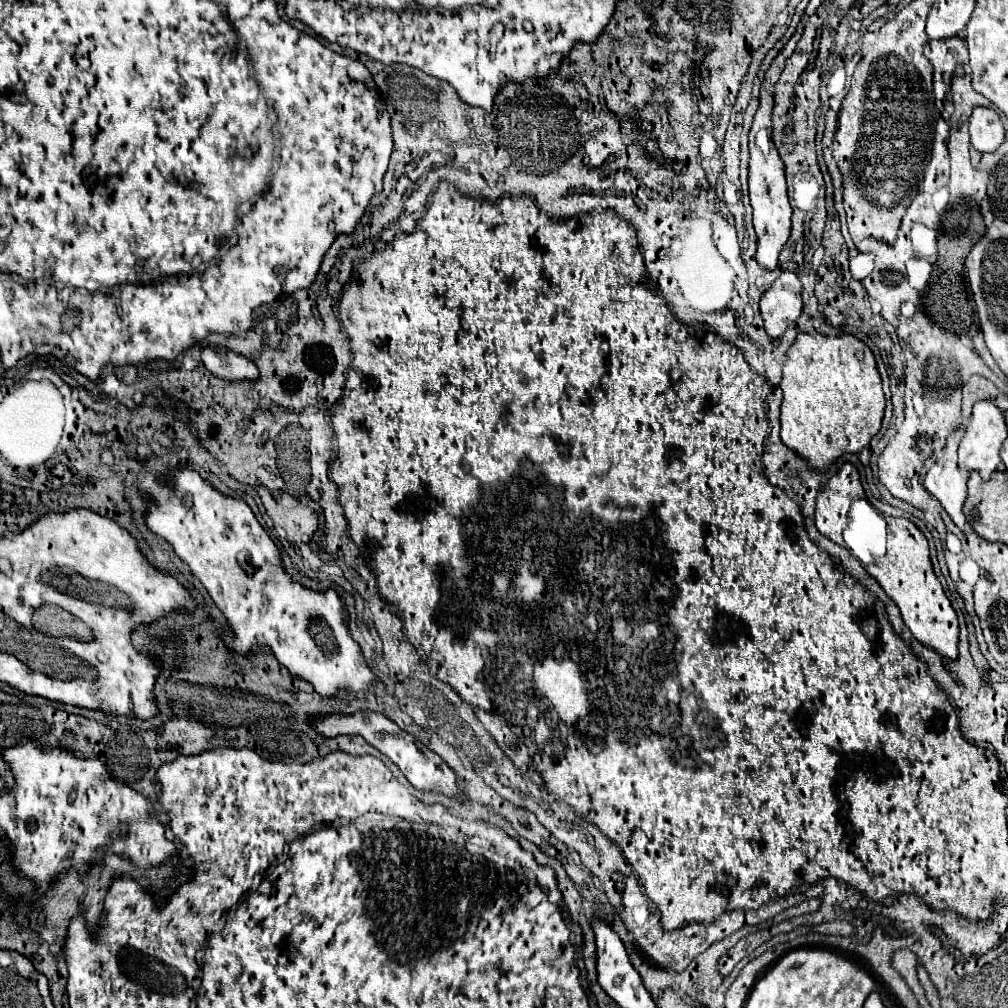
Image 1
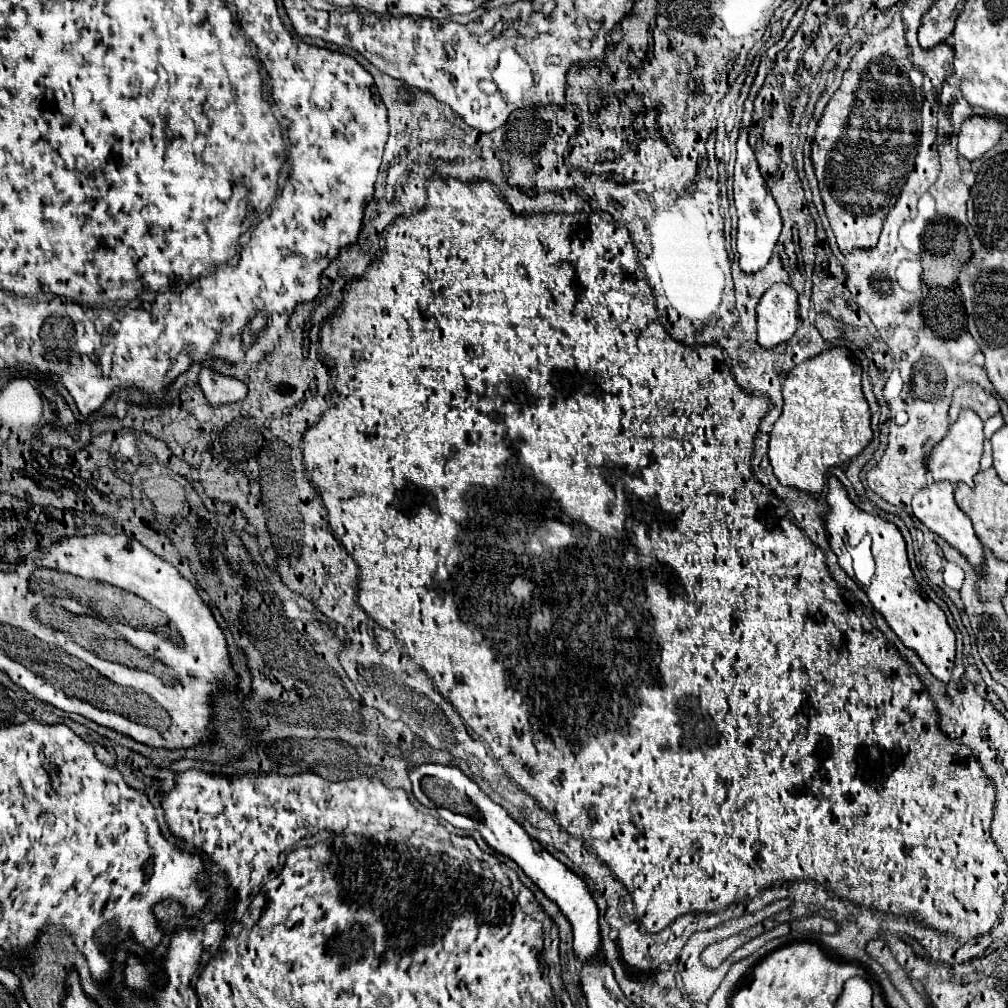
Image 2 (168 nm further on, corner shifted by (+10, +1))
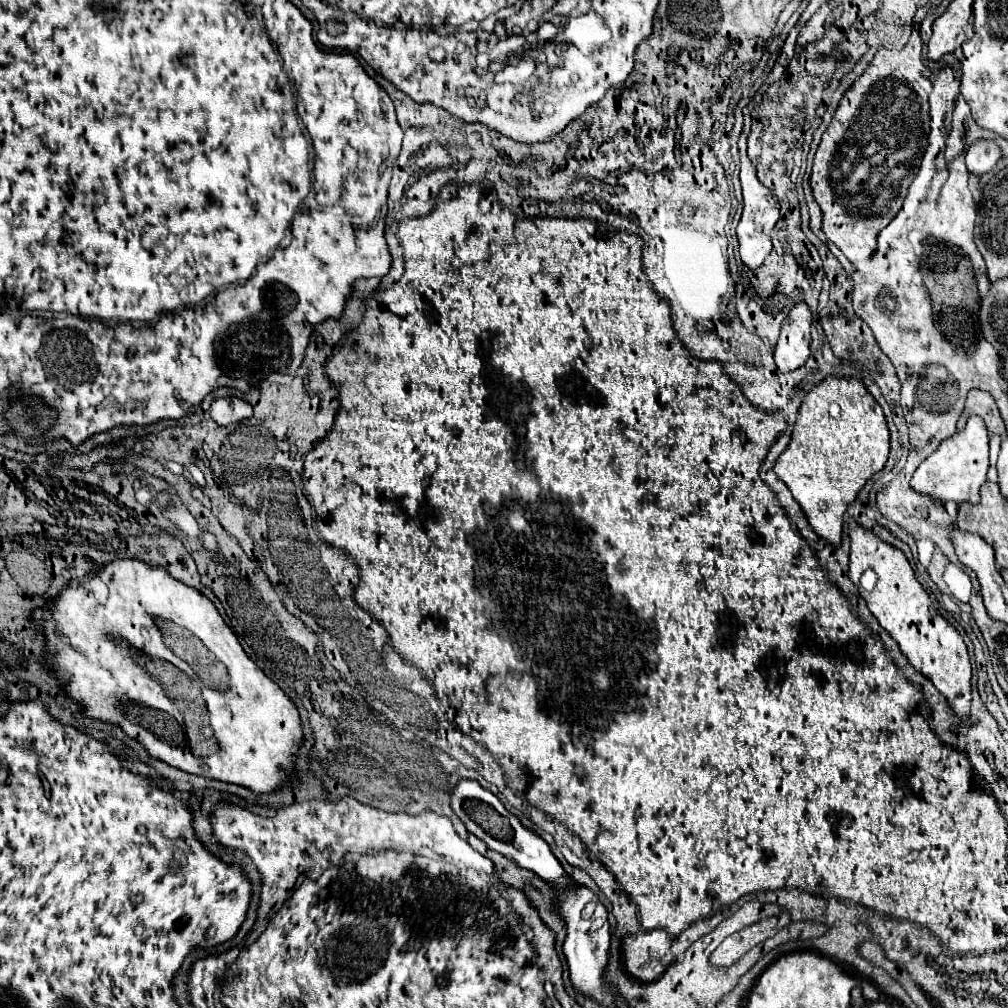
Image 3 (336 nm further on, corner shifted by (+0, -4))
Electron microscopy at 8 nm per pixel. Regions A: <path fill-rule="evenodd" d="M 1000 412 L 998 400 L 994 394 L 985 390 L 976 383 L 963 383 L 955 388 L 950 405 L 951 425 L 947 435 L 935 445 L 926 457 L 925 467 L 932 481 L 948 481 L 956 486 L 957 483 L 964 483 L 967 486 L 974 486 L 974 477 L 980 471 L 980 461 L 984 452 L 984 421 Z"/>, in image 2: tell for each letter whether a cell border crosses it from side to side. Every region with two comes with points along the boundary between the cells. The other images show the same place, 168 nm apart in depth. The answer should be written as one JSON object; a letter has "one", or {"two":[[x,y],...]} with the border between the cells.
{"A":{"two":[[952,420],[962,409],[970,408],[983,421]]}}

